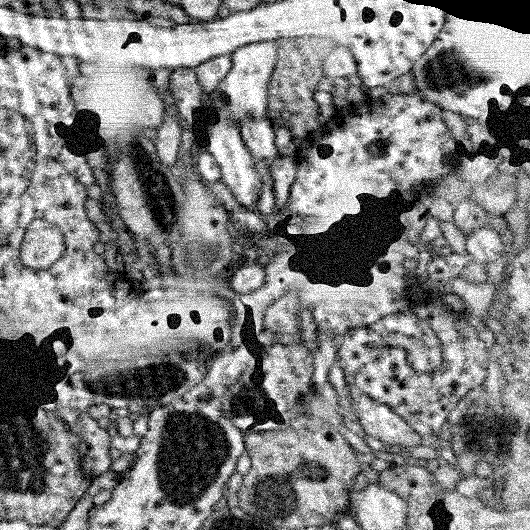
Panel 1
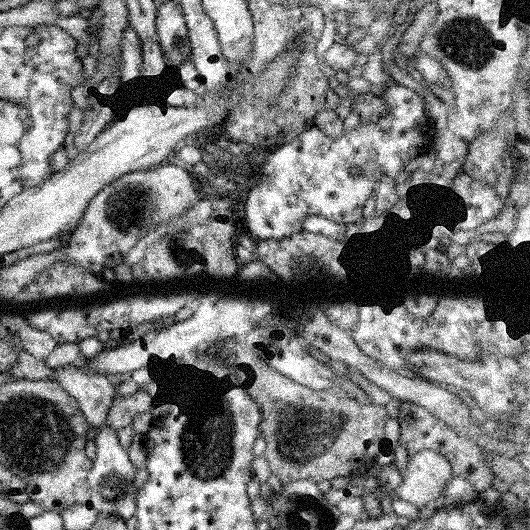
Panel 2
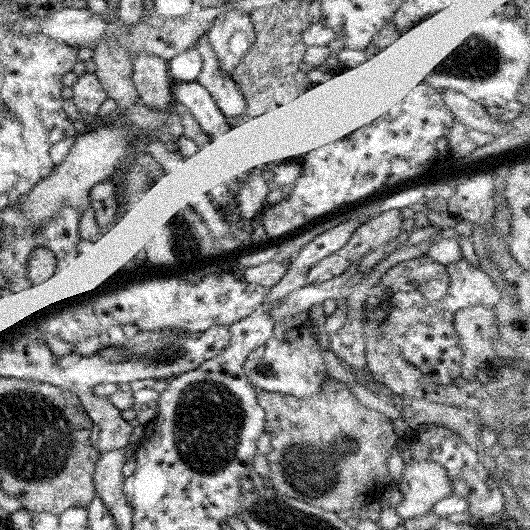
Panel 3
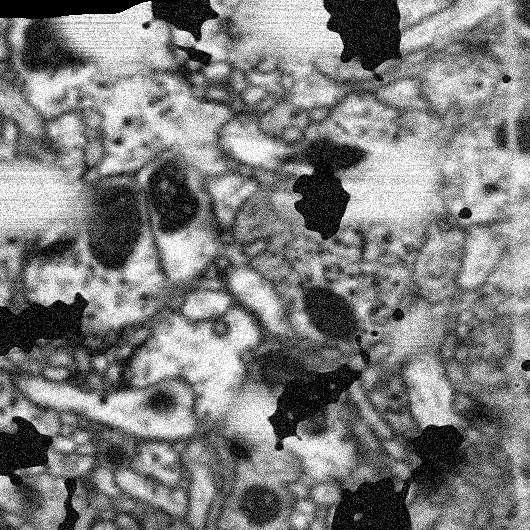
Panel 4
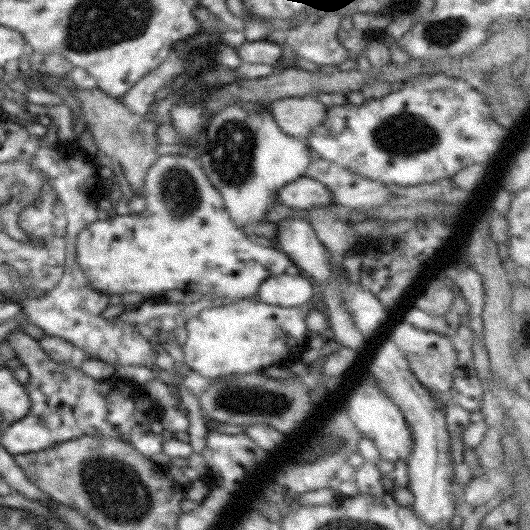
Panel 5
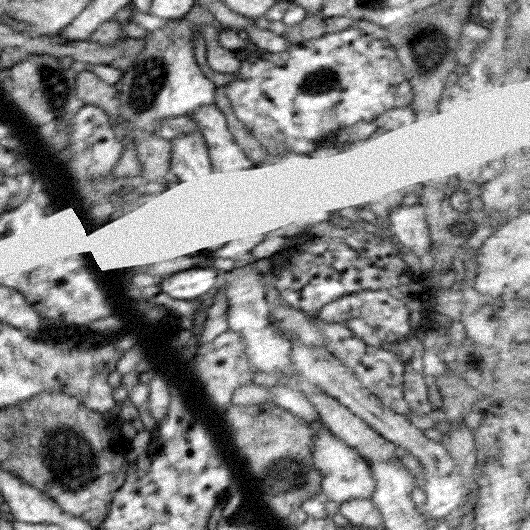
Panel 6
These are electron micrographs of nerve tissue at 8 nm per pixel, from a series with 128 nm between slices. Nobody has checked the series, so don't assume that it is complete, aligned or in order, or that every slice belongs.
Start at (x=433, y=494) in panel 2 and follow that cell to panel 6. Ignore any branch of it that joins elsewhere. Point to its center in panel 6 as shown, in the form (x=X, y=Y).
(x=346, y=477)

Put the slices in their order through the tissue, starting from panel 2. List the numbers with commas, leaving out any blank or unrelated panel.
2, 3, 1, 6, 5, 4

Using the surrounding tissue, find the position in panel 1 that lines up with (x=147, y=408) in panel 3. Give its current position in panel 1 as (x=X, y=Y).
(x=133, y=439)

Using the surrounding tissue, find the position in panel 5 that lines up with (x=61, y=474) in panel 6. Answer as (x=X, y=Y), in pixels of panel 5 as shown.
(x=114, y=507)

